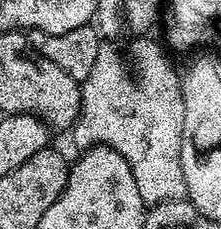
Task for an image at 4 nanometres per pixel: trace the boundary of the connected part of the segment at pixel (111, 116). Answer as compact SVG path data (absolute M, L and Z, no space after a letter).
M138 37L130 47L130 59L134 62L134 71L138 76L133 79L128 68L122 64L114 45L99 46L96 53L96 65L92 65L92 73L80 84L82 88L82 111L74 122L72 136L78 149L92 147L111 147L128 161L132 169L132 177L136 177L136 189L140 189L142 202L147 205L167 203L173 199L181 199L186 194L184 185L184 169L180 165L180 145L184 133L184 97L179 72L174 72L170 64L167 48L159 44L154 37Z

